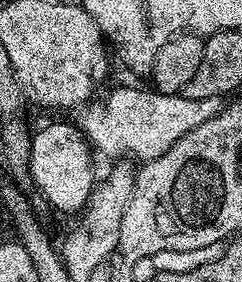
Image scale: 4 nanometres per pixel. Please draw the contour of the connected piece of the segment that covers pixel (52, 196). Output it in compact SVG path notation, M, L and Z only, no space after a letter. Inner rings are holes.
M54 122L34 132L30 147L31 183L58 210L81 211L90 200L91 190L96 183L92 170L91 145L74 123Z

